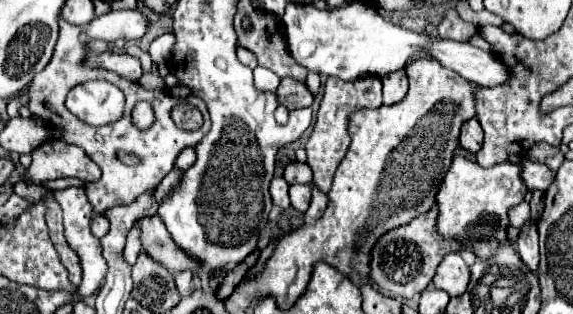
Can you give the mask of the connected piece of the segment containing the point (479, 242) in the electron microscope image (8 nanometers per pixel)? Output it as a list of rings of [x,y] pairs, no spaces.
[[[455,156],[435,198],[439,208],[437,230],[443,236],[457,236],[477,258],[487,260],[487,256],[493,256],[497,242],[507,240],[507,210],[523,202],[527,192],[521,180],[521,164],[501,162],[491,168],[481,168],[473,160]]]

